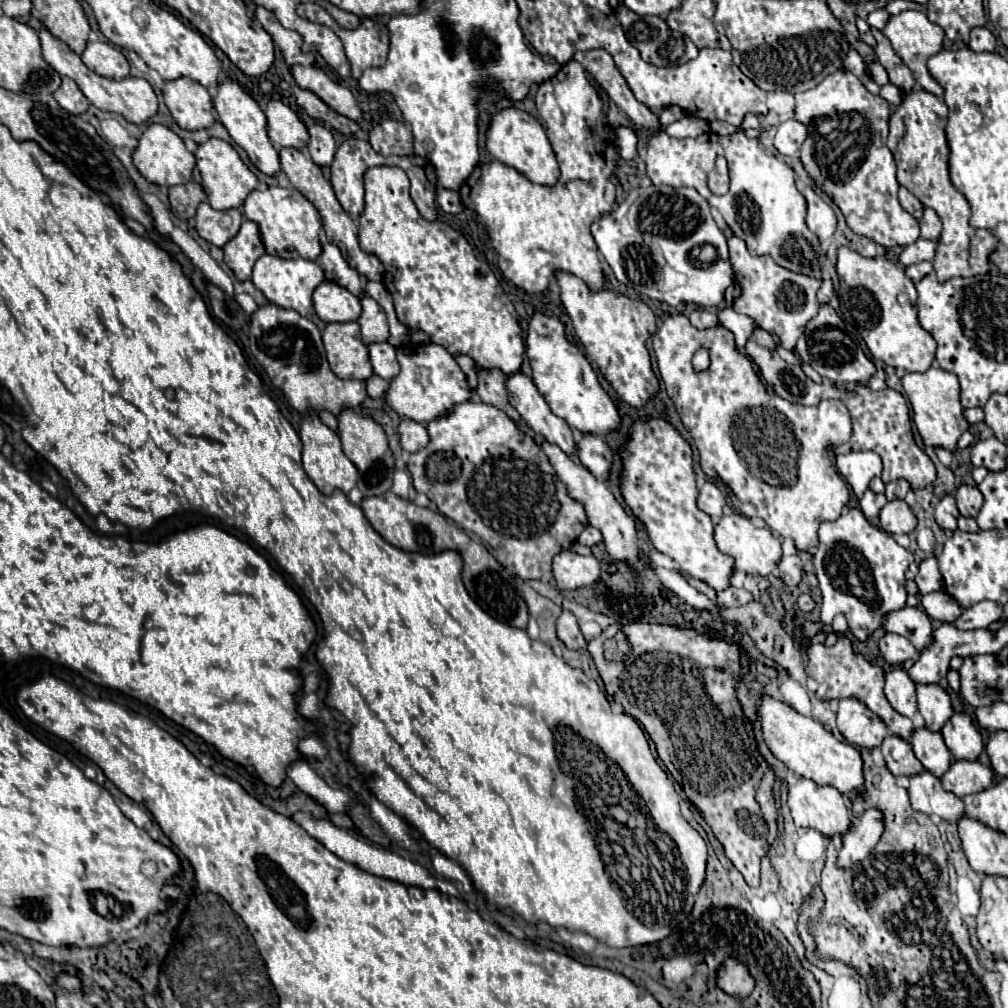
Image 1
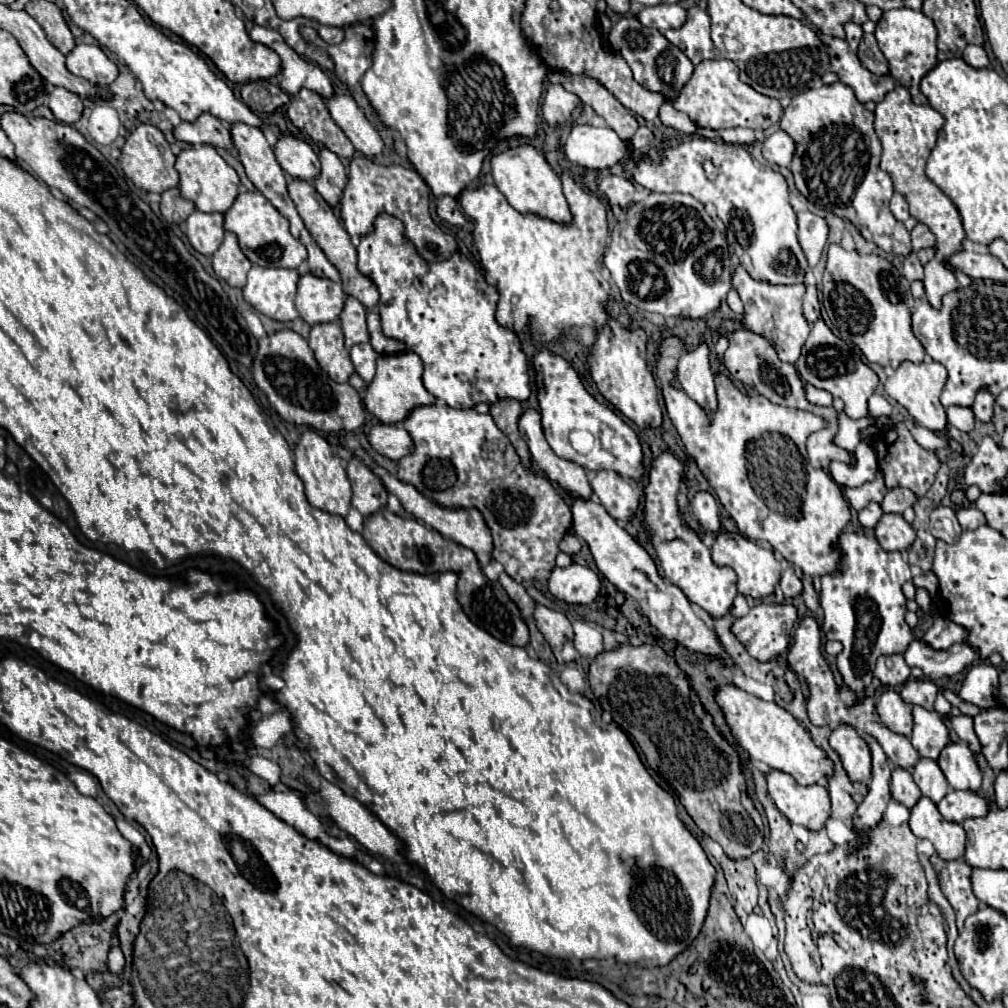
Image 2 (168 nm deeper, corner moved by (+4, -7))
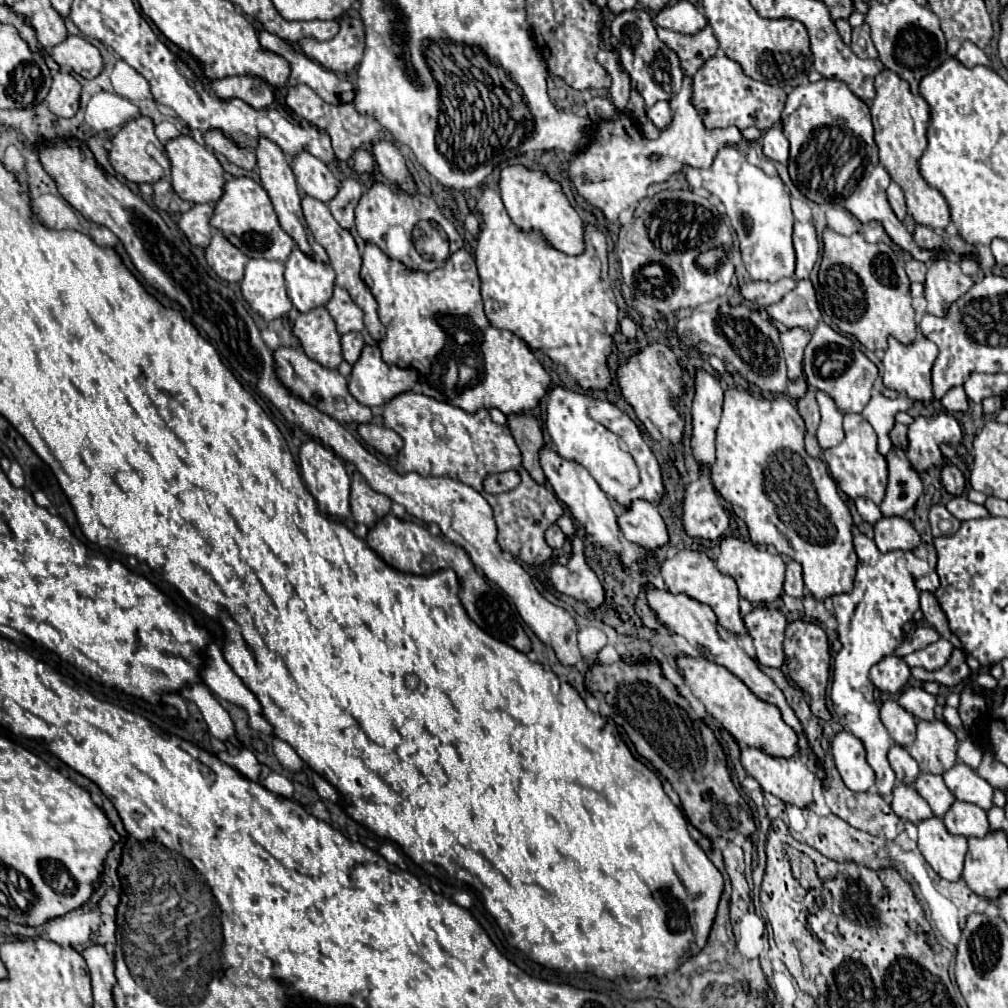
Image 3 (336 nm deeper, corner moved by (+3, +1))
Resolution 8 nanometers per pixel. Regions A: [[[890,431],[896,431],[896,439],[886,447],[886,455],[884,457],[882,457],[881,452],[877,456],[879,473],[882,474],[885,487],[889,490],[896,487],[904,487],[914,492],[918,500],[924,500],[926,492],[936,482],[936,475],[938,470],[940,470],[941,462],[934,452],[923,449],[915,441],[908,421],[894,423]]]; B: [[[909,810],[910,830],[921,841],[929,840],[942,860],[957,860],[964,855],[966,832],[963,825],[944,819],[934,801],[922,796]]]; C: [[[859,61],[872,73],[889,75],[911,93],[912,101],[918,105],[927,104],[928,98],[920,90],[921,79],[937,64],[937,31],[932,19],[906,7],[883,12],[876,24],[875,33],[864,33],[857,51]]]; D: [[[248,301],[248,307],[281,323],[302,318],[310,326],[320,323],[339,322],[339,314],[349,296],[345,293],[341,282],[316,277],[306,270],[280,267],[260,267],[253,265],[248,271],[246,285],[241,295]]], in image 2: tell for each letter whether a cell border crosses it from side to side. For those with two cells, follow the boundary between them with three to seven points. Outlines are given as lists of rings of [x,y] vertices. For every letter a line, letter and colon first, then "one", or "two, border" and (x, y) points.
A: one
B: one
C: two, border (873, 33), (878, 48), (887, 61), (889, 74)
D: two, border (300, 271), (294, 297), (295, 308), (299, 317)

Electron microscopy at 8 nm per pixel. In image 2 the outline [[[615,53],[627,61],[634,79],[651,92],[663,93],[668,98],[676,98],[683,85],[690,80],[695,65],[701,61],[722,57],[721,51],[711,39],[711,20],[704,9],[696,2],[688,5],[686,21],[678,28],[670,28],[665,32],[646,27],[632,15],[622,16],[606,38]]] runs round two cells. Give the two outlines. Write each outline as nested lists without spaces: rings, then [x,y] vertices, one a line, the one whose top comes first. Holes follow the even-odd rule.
[[[696,2],[688,5],[686,21],[678,28],[663,32],[667,41],[682,50],[694,65],[701,61],[722,57],[721,51],[711,39],[711,20],[704,9]]]
[[[634,13],[622,16],[617,23],[613,23],[606,39],[612,50],[627,61],[639,85],[643,85],[651,92],[663,93],[668,98],[676,98],[694,72],[695,65],[681,49],[667,41],[663,32],[642,25]]]

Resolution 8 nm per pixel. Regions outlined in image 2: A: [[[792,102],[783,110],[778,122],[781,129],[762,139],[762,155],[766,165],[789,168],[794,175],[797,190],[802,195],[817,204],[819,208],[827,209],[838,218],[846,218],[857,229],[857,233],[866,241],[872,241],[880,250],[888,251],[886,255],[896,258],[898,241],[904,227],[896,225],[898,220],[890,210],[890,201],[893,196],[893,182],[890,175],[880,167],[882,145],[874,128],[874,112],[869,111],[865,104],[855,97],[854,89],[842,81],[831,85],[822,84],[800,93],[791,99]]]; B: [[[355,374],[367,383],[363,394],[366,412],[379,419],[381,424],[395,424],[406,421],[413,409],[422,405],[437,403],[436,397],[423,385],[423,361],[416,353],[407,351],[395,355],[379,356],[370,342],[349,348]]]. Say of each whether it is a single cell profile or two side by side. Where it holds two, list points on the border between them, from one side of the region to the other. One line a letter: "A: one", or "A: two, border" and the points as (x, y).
A: two, border (781, 129), (791, 138), (794, 144), (789, 167)
B: two, border (379, 356), (374, 362), (373, 379), (367, 384)

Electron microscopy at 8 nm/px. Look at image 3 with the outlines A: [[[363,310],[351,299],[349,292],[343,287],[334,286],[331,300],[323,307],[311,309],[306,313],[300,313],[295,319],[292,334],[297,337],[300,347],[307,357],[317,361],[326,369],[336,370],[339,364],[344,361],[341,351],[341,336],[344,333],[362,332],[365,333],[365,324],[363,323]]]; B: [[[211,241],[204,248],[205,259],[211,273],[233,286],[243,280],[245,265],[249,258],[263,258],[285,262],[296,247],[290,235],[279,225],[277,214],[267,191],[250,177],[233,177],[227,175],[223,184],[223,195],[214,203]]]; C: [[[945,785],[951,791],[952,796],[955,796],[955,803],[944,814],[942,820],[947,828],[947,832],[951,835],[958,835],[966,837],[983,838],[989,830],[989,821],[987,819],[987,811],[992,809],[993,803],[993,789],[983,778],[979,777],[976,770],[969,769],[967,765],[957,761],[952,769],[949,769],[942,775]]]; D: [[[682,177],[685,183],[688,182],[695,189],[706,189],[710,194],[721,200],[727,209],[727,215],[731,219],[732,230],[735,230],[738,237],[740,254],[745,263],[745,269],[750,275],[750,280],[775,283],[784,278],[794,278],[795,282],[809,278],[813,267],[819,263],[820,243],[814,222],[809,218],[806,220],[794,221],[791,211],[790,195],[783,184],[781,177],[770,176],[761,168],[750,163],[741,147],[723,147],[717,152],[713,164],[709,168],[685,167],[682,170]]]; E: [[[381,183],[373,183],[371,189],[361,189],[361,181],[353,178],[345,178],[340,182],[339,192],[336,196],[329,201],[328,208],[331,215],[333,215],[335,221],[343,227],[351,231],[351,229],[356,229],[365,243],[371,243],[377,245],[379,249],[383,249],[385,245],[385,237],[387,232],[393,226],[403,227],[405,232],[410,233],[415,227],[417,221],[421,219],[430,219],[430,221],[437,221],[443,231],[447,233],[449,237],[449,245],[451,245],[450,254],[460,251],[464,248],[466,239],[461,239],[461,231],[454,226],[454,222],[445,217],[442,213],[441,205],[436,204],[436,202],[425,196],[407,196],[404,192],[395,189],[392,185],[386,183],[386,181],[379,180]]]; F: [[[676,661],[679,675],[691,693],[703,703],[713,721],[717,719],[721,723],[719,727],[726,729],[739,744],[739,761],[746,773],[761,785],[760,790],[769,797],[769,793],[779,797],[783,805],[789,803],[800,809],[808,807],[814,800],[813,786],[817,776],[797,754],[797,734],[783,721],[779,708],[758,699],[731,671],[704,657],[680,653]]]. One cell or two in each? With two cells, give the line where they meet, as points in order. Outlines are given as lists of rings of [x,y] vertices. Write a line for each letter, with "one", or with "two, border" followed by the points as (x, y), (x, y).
A: two, border (323, 306), (326, 308), (340, 336)
B: two, border (212, 228), (216, 228), (249, 257)
C: two, border (955, 800), (976, 804), (986, 811)
D: two, border (794, 221), (791, 242), (794, 249), (795, 266), (792, 277)
E: two, border (365, 189), (355, 206), (354, 228)
F: two, border (740, 746), (757, 746), (773, 756), (785, 757), (796, 754)

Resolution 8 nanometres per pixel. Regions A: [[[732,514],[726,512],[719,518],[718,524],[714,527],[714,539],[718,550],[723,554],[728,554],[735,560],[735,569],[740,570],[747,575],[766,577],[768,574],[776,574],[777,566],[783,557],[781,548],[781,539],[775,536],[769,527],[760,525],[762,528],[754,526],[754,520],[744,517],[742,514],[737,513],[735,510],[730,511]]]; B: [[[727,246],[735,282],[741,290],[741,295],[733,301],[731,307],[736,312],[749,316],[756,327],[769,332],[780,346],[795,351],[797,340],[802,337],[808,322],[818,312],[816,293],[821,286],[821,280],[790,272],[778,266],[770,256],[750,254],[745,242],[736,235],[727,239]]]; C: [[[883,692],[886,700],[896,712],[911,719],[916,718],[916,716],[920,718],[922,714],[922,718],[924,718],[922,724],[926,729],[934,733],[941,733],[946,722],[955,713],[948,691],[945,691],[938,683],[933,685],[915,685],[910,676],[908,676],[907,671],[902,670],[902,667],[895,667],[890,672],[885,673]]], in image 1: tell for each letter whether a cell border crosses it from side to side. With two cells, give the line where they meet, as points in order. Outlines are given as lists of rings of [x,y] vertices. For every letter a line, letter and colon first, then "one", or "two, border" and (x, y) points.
A: one
B: one
C: two, border (916, 685), (916, 712), (918, 715)

